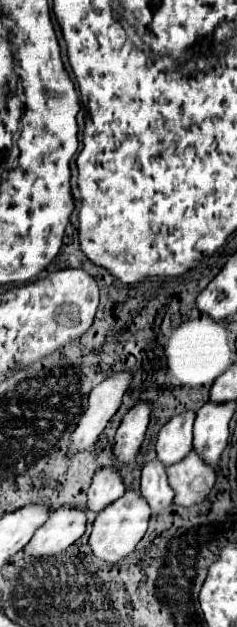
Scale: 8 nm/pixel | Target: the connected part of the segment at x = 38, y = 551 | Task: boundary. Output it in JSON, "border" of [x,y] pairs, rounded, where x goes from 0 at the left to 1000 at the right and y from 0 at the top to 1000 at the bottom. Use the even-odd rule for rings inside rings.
{"border":[[[253,807],[110,868],[101,880],[135,887],[228,887],[329,864],[354,845],[363,817],[312,807]]]}

